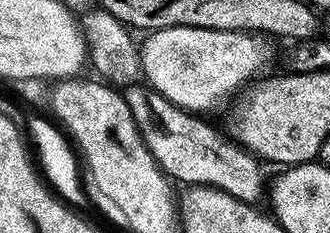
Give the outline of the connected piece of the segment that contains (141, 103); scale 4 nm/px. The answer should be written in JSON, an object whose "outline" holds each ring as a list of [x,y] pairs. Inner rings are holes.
{"outline":[[[131,84],[125,85],[122,90],[124,99],[126,100],[126,104],[130,108],[130,116],[134,116],[134,124],[138,128],[138,132],[142,136],[142,140],[146,144],[146,148],[150,152],[150,156],[154,161],[156,161],[156,165],[160,167],[161,170],[164,171],[165,174],[168,175],[169,179],[175,180],[177,183],[184,182],[183,185],[185,187],[190,186],[213,186],[214,188],[218,188],[222,192],[226,192],[230,196],[234,196],[238,200],[242,200],[243,202],[251,202],[253,204],[259,203],[259,198],[263,199],[266,194],[266,178],[264,182],[264,169],[266,169],[265,163],[261,161],[259,157],[255,154],[251,154],[249,150],[245,150],[243,146],[237,146],[235,142],[229,140],[223,133],[219,134],[218,131],[215,130],[214,127],[211,126],[210,123],[204,122],[205,120],[199,114],[191,114],[189,110],[183,110],[181,106],[175,106],[173,102],[170,100],[166,100],[166,96],[162,96],[156,90],[149,88],[144,84]]]}

